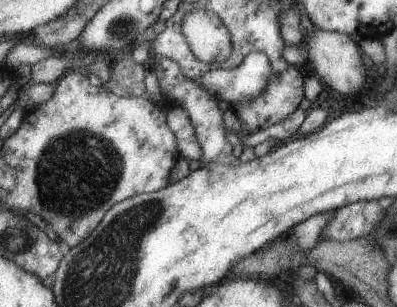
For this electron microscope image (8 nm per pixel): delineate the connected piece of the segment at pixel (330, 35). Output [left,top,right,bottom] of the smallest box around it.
[303,26,367,96]

